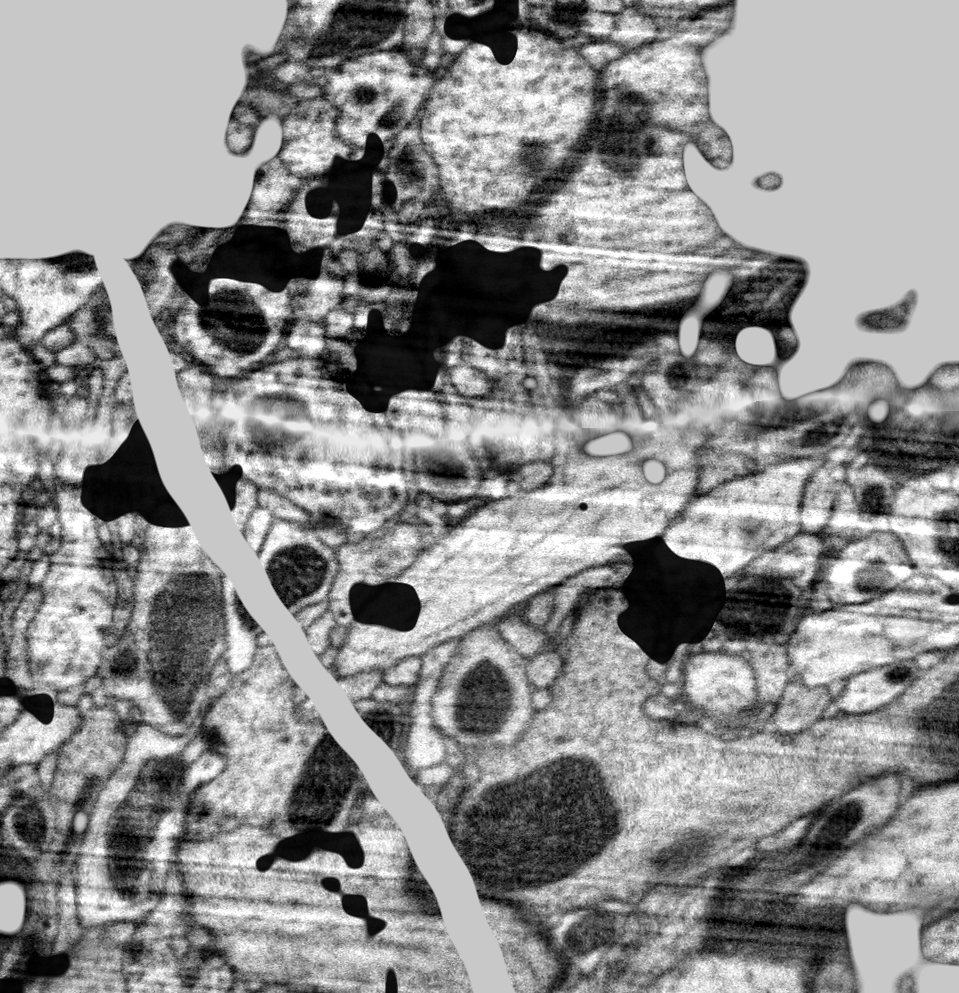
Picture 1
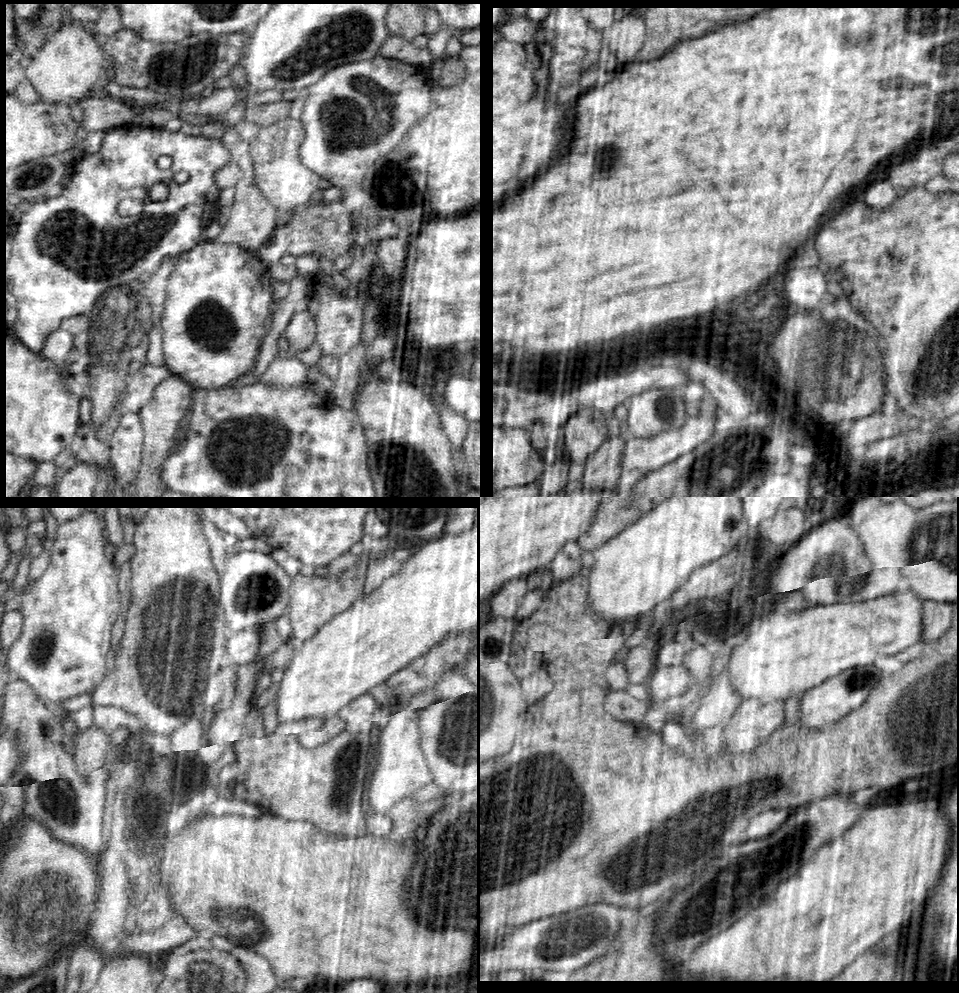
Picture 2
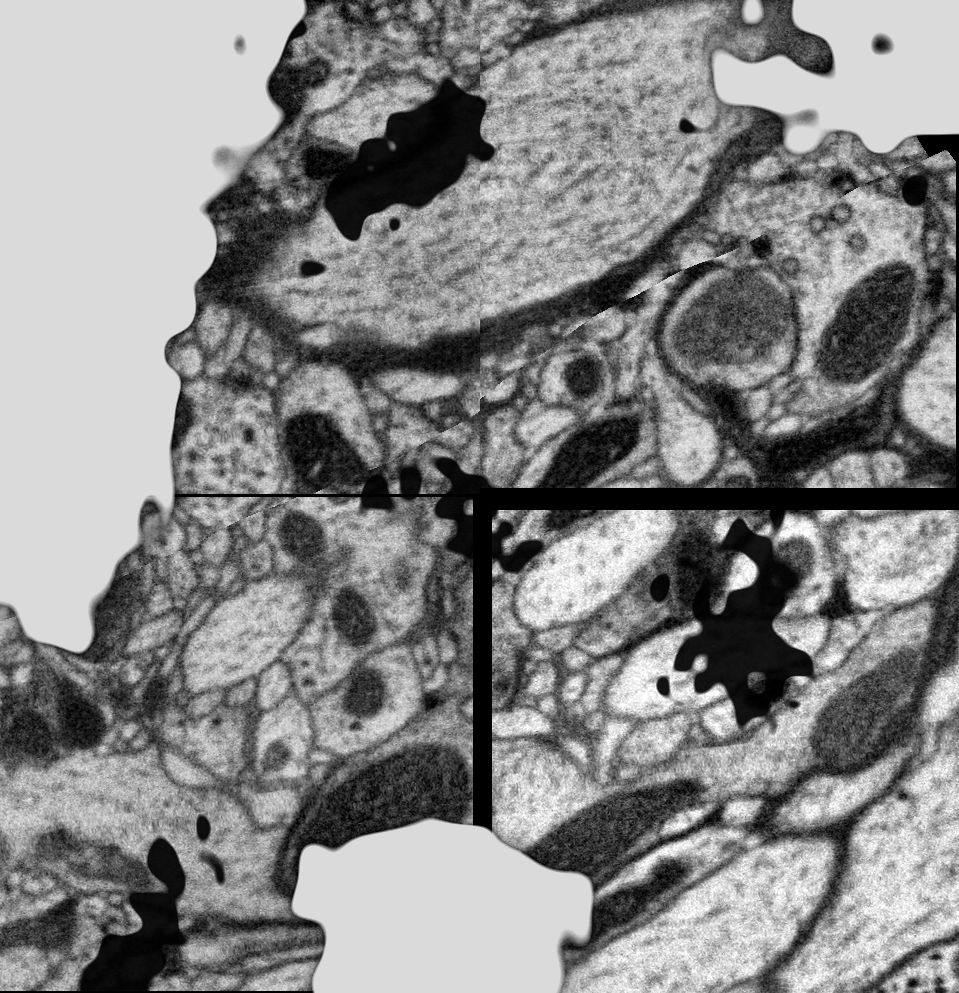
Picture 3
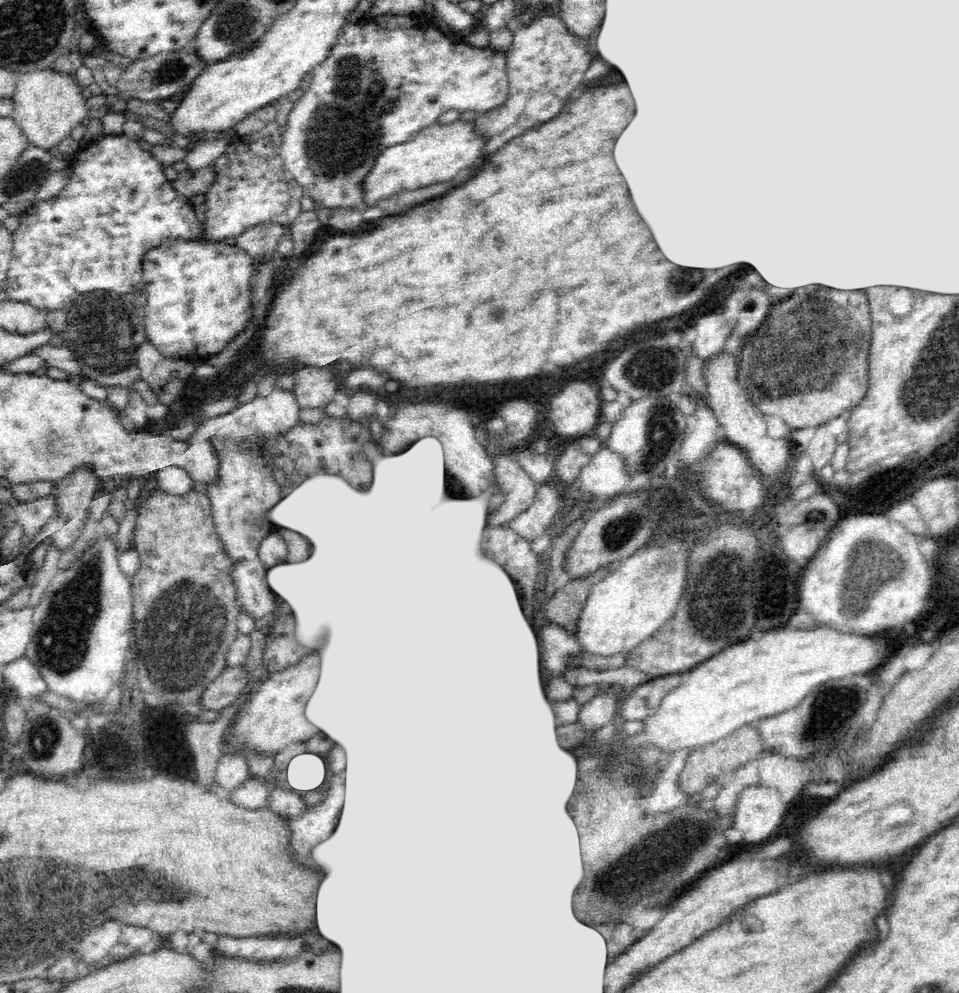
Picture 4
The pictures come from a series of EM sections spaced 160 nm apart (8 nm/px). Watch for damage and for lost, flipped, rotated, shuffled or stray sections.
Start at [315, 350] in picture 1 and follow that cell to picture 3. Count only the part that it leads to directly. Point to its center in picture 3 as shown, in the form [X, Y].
[187, 362]

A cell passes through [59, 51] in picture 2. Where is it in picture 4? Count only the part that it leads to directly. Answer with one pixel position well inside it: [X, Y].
[48, 105]

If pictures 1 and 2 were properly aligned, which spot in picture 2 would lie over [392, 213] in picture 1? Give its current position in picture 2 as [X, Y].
[375, 228]

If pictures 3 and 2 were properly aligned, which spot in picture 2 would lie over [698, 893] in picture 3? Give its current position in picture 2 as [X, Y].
[782, 889]

